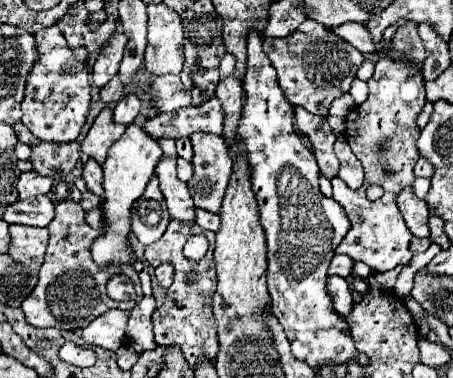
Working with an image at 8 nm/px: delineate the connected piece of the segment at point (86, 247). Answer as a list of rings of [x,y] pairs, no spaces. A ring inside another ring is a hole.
[[[64,198],[56,204],[56,216],[48,224],[50,242],[44,256],[44,264],[40,268],[40,280],[32,294],[22,304],[22,310],[26,314],[26,322],[36,328],[60,328],[60,330],[82,330],[92,320],[96,320],[100,314],[108,312],[110,308],[124,308],[130,310],[142,300],[140,279],[131,265],[116,266],[104,270],[98,268],[92,260],[90,246],[92,240],[100,236],[100,230],[92,230],[84,222],[84,210],[80,204],[76,204],[72,198]],[[115,274],[125,274],[134,284],[136,300],[134,302],[114,302],[106,294],[106,282]]]

